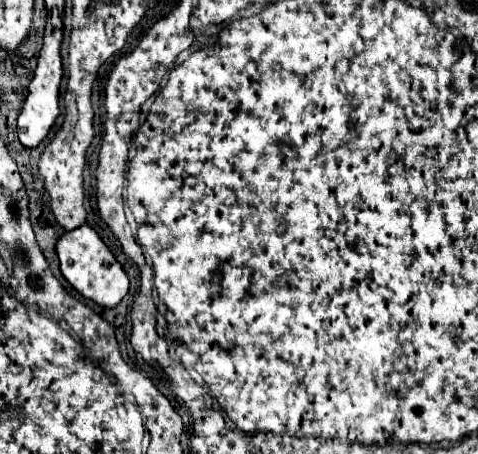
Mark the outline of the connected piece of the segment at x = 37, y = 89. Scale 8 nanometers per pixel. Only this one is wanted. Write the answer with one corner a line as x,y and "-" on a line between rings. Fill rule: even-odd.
51,21
45,25
45,37
43,37
43,47
39,53
39,65
37,71
27,87
27,97
23,111
17,119
17,137
25,147
37,147
53,127
57,115
59,115
59,83
63,77
63,67
61,67
61,39
63,31
59,27
53,27

